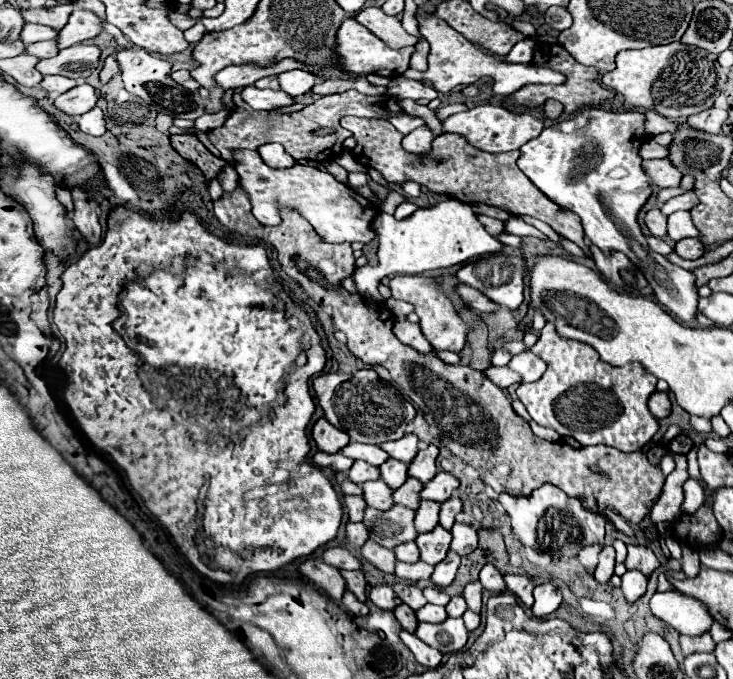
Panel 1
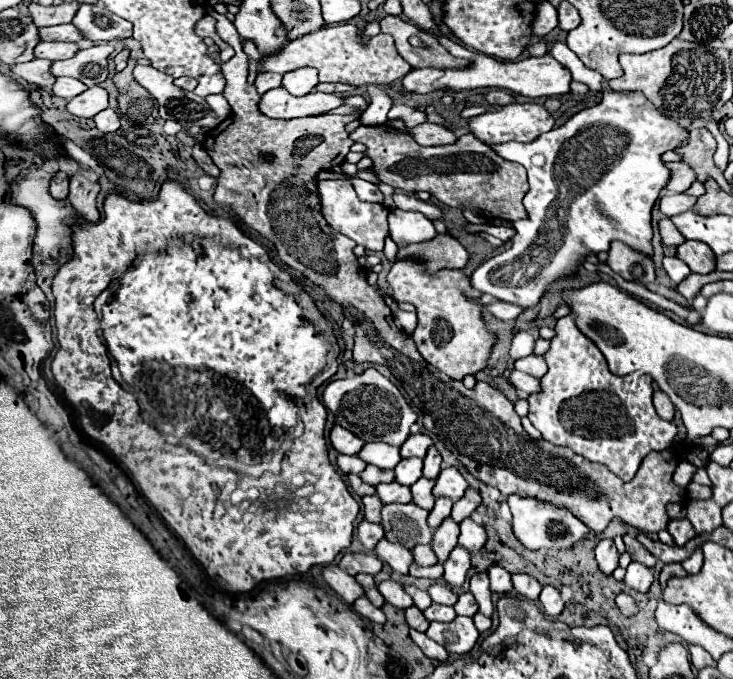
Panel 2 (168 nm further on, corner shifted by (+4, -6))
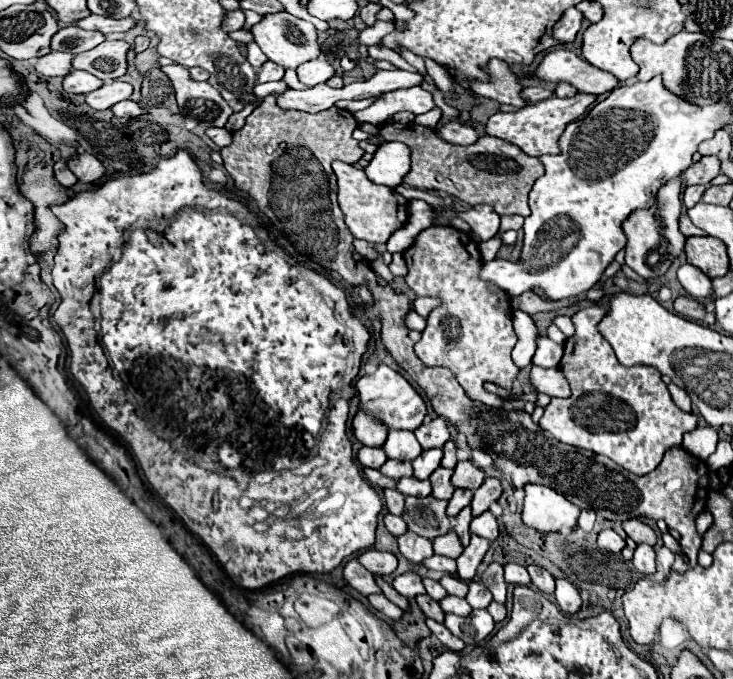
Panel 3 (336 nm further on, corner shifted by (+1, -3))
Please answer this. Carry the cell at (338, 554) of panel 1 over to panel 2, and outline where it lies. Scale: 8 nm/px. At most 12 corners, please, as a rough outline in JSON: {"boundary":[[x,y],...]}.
{"boundary":[[345,553],[339,567],[349,575],[375,575],[383,561],[373,553]]}

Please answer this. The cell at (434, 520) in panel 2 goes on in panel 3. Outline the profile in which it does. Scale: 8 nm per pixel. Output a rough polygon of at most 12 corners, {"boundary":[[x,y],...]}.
{"boundary":[[472,490],[454,492],[448,516],[456,516],[472,502]]}

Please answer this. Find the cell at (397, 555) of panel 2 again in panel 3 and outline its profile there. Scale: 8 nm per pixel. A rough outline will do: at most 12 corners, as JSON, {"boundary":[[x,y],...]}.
{"boundary":[[406,532],[398,538],[404,558],[420,564],[434,554],[432,540]]}

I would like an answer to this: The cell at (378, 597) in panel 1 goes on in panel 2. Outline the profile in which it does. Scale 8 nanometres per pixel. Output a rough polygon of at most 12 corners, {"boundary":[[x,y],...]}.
{"boundary":[[383,581],[377,585],[385,603],[407,609],[413,605],[401,583]]}

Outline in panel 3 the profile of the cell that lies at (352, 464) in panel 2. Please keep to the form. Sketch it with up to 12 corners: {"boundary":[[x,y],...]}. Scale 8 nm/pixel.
{"boundary":[[362,448],[358,462],[366,468],[380,468],[388,460],[382,448]]}

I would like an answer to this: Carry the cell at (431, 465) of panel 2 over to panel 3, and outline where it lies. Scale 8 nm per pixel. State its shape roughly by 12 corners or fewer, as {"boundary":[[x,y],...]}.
{"boundary":[[452,440],[444,444],[444,468],[454,468],[456,444]]}

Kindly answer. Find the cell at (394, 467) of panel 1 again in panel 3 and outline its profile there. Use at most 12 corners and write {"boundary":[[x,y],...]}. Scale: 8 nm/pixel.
{"boundary":[[442,448],[424,450],[412,462],[414,476],[426,480],[442,462]]}

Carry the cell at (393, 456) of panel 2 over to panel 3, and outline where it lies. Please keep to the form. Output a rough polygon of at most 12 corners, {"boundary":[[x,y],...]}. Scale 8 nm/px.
{"boundary":[[390,430],[382,448],[390,458],[414,460],[424,452],[414,432]]}

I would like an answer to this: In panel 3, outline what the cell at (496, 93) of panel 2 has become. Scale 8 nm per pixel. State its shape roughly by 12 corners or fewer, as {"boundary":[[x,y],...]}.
{"boundary":[[526,88],[522,96],[528,102],[540,102],[552,96],[548,88]]}

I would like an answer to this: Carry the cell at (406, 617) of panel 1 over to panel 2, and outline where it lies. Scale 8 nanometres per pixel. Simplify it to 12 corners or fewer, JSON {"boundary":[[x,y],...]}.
{"boundary":[[417,607],[405,609],[411,629],[425,631],[429,621]]}

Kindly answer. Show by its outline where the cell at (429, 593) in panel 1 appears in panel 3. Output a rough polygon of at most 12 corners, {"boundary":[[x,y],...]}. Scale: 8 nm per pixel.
{"boundary":[[446,574],[440,582],[448,594],[464,598],[468,582]]}

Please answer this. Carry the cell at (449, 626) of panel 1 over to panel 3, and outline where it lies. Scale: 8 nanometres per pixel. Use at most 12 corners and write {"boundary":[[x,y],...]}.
{"boundary":[[488,610],[446,614],[444,626],[466,644],[482,642],[496,626]]}

